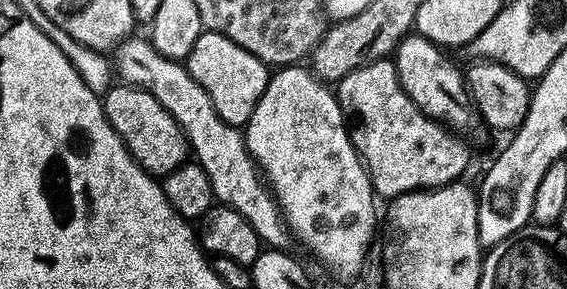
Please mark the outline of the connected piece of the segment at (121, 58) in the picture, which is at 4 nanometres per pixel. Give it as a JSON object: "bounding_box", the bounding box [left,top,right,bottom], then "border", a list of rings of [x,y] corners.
{"bounding_box":[112,34,292,249],"border":[[[131,34],[113,49],[112,68],[119,81],[152,94],[152,98],[156,98],[156,102],[160,102],[160,106],[164,106],[164,110],[176,118],[186,135],[187,145],[192,149],[193,159],[202,167],[204,174],[208,174],[208,182],[212,182],[215,201],[228,205],[236,210],[236,214],[244,214],[244,218],[248,218],[248,226],[256,230],[263,245],[285,249],[286,243],[292,240],[290,230],[286,227],[273,192],[246,149],[243,129],[232,127],[224,122],[224,118],[220,118],[220,114],[216,114],[212,98],[208,98],[204,86],[192,78],[185,63],[164,58],[164,54],[150,45],[149,39],[142,37],[141,40],[138,34]]]}

